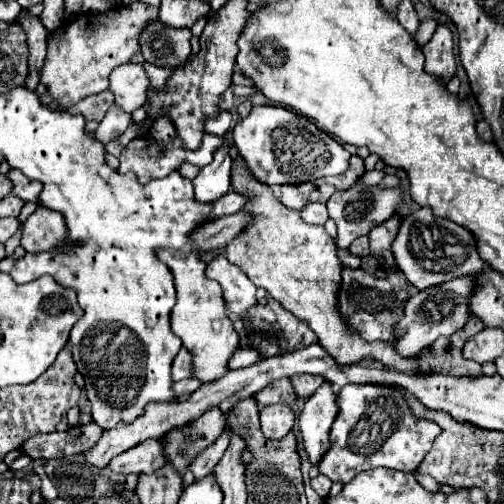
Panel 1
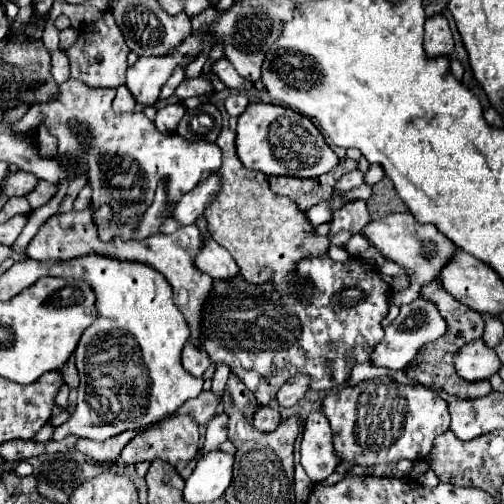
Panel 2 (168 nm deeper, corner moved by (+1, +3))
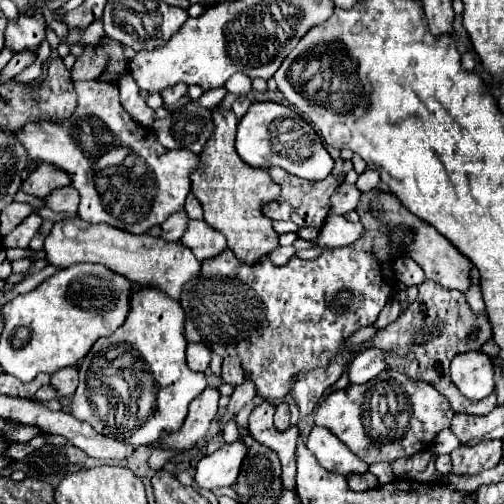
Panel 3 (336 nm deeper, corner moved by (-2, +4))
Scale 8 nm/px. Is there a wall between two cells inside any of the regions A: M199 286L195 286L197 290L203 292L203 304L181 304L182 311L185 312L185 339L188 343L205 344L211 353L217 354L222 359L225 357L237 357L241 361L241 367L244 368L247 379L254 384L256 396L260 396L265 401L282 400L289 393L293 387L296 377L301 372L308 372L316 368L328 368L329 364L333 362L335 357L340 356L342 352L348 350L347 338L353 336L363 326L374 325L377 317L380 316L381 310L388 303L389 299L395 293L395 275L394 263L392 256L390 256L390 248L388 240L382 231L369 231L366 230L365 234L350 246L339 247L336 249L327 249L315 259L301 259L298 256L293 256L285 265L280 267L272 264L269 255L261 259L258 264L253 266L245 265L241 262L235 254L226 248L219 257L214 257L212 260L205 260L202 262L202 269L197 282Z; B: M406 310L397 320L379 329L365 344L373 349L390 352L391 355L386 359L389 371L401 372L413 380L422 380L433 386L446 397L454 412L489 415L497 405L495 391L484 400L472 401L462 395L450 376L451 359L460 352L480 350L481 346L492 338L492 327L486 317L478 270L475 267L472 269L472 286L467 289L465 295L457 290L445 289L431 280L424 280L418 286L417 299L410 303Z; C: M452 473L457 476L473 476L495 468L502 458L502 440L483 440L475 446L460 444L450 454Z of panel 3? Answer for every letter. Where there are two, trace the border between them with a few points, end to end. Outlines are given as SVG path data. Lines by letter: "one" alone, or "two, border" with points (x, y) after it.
A: one
B: two, border (465, 295), (464, 298), (468, 305), (476, 313), (485, 315)
C: one

